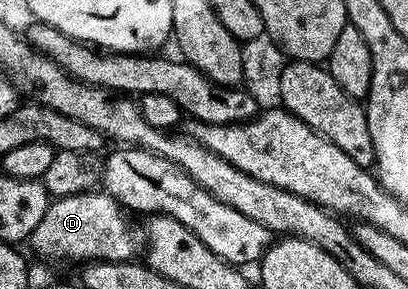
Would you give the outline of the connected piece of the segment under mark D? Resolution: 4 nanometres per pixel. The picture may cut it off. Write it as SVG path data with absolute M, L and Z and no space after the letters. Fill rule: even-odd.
M100 189L79 195L53 198L46 217L38 221L30 246L44 259L76 259L75 261L126 261L135 256L136 239L132 227L124 220L125 212L113 195Z

